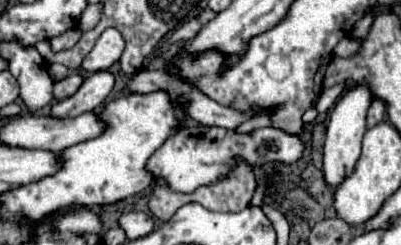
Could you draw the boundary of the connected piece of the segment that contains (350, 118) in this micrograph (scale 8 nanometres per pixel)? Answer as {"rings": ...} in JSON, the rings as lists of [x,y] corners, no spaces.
{"rings":[[[356,85],[338,99],[330,115],[330,123],[326,129],[326,143],[324,143],[324,167],[322,167],[324,181],[330,187],[338,187],[356,169],[356,161],[360,159],[362,135],[366,131],[366,109],[370,107],[370,101],[372,101],[372,93],[366,87]]]}

